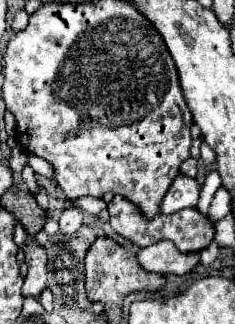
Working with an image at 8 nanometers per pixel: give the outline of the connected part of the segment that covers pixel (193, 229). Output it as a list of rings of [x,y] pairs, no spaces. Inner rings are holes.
[[[116,195],[110,203],[108,203],[108,213],[110,213],[110,227],[122,235],[124,239],[132,241],[138,247],[148,247],[152,243],[158,243],[162,239],[168,239],[176,245],[176,249],[180,253],[198,253],[204,247],[208,247],[214,239],[214,223],[202,215],[198,209],[182,209],[178,213],[172,215],[158,215],[156,219],[144,219],[140,209],[132,203],[128,203],[124,197]]]

